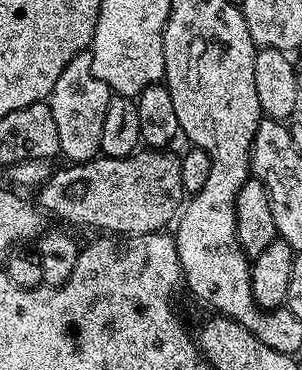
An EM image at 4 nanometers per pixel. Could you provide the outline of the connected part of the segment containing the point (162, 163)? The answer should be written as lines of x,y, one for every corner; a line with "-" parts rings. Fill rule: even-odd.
141,148
130,154
127,158
106,158
104,156
98,156
89,162
74,162
66,165
66,170
54,169
52,173
50,173
49,179
36,191
36,205
50,215
52,215
51,213
58,214
65,222
74,222
77,226
90,226
91,229
97,230
93,232
108,232
113,236
132,236
134,234
155,234
164,231
166,227
168,227
165,225
167,225
169,221
170,225
170,223
178,217
179,211
182,209
183,203
187,198
185,189
183,188
183,172
181,171
180,157
178,157
176,153
174,155
169,153
173,152
165,148

